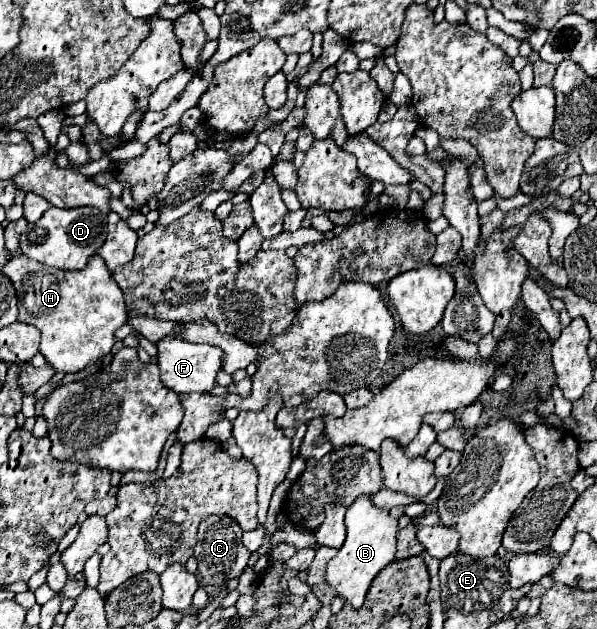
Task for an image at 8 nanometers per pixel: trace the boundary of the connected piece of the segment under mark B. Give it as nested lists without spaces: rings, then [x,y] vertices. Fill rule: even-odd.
[[[358,496],[354,504],[346,512],[346,542],[338,550],[338,554],[328,562],[326,570],[326,582],[338,590],[338,596],[342,596],[346,602],[350,602],[356,610],[364,604],[368,588],[372,580],[378,576],[382,568],[388,566],[388,562],[394,562],[396,554],[396,534],[398,534],[398,520],[390,516],[388,508],[378,508],[372,504],[372,496]]]

